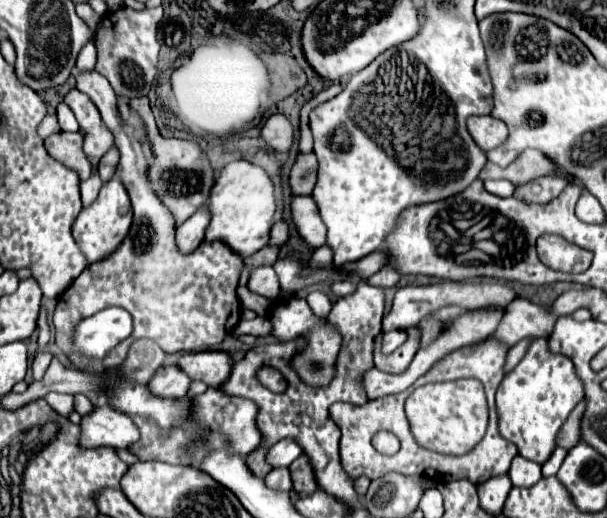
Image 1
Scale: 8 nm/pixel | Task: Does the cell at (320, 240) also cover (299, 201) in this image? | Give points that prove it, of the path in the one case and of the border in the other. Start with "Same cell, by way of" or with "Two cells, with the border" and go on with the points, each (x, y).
Same cell, by way of (308, 222)

